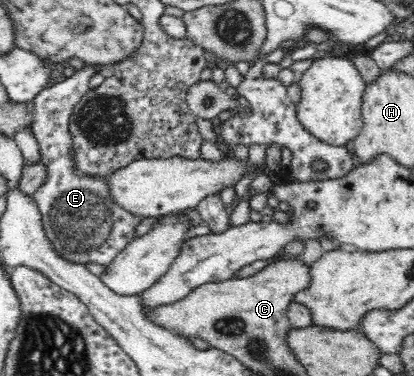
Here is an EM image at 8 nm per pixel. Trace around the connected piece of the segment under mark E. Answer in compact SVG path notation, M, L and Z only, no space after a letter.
M85 64L69 78L36 93L32 101L34 113L31 127L40 146L41 160L46 164L47 176L32 198L40 208L48 241L64 259L84 265L96 263L103 268L112 263L133 241L141 217L134 216L113 203L102 177L74 175L69 119L74 106L90 90L91 77L98 74L98 71L99 67Z

